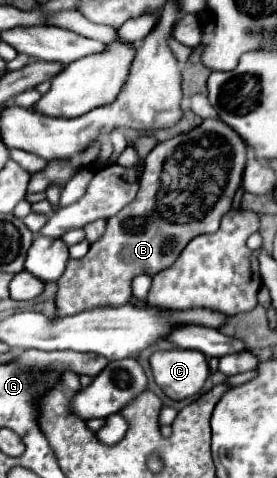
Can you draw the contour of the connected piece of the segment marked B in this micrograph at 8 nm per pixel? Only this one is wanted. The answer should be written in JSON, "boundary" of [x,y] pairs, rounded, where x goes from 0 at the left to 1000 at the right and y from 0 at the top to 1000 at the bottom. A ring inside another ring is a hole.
{"boundary":[[[733,249],[718,266],[567,299],[523,333],[509,395],[480,425],[386,458],[379,492],[300,542],[249,546],[206,588],[206,659],[451,638],[487,575],[603,563],[697,496],[791,479],[798,454],[834,441],[848,400],[870,391],[884,345],[884,299],[798,249]],[[588,362],[617,370],[617,383],[581,383]]]}

